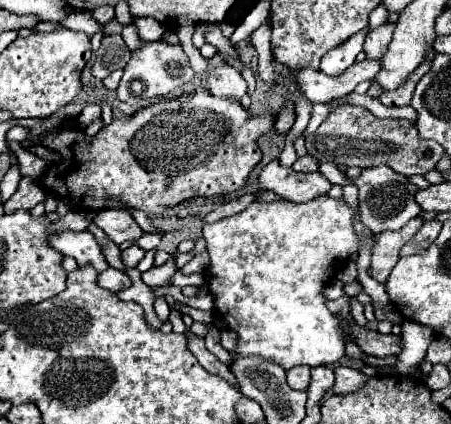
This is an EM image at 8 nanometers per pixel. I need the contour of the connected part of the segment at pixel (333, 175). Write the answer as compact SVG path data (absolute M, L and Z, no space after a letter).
M325 162L325 164L321 164L321 166L319 166L319 170L321 170L321 174L323 174L331 184L345 186L345 172L341 172L335 164Z

